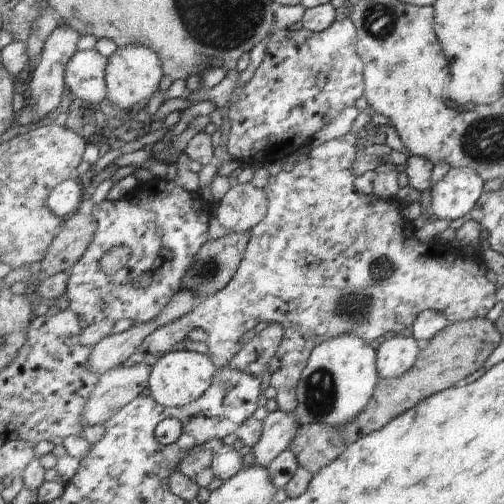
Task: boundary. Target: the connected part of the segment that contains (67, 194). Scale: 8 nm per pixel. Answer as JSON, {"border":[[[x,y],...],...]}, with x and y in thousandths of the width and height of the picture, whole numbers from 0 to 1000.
{"border":[[[153,355],[123,361],[103,377],[95,393],[95,407],[103,419],[127,437],[153,423],[153,413],[165,397],[167,373]]]}

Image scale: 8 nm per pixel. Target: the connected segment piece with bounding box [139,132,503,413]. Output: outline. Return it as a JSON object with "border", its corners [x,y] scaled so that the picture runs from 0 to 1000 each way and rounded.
{"border":[[[688,262],[619,294],[609,310],[593,313],[579,339],[558,339],[532,351],[532,363],[522,373],[534,395],[530,429],[496,456],[496,482],[458,560],[442,575],[405,593],[375,623],[292,667],[276,698],[319,708],[343,690],[347,679],[369,671],[371,659],[401,651],[411,663],[407,683],[419,694],[415,706],[429,728],[440,732],[472,700],[472,675],[482,663],[502,655],[514,639],[560,643],[563,669],[536,718],[536,762],[548,774],[554,812],[581,819],[591,804],[587,770],[619,694],[657,669],[702,663],[732,681],[768,659],[813,659],[825,631],[853,615],[885,623],[891,639],[966,627],[982,611],[986,585],[998,575],[966,556],[960,540],[966,530],[956,516],[935,502],[917,506],[905,484],[871,484],[861,476],[839,484],[827,476],[823,444],[800,429],[798,417],[798,409],[835,393],[835,381],[823,371],[800,371],[784,393],[772,397],[740,383],[722,387],[704,381],[700,361],[708,357],[702,339],[708,308],[704,266]]]}

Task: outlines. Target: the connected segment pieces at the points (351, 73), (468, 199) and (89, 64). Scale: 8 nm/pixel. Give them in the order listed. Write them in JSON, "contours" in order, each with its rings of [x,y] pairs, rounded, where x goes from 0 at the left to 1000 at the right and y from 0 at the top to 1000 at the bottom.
{"contours":[[[[694,34],[665,42],[649,60],[627,65],[605,56],[546,58],[530,87],[526,111],[476,188],[435,214],[456,242],[448,292],[472,321],[518,325],[562,315],[573,302],[621,282],[685,214],[724,190],[724,125],[708,99],[710,63]]],[[[899,333],[853,375],[855,417],[879,437],[907,437],[935,423],[958,389],[960,353],[942,339]]],[[[155,99],[131,131],[131,163],[149,202],[194,216],[214,194],[210,135],[214,115],[192,99]]]]}

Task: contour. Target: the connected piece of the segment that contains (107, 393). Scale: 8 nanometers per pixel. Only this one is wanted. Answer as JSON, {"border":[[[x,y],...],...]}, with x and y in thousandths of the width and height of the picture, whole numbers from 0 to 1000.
{"border":[[[264,718],[260,726],[236,726],[198,746],[198,760],[169,806],[169,849],[208,843],[254,800],[298,766],[302,726]]]}

